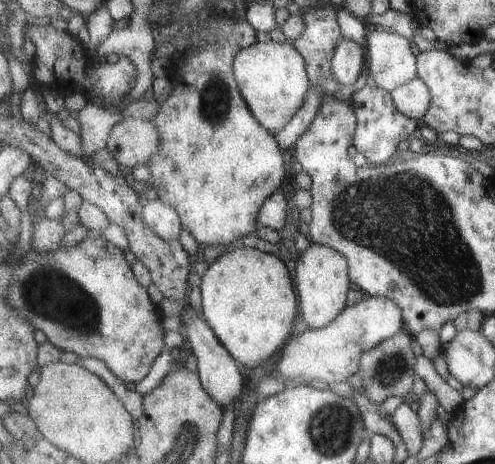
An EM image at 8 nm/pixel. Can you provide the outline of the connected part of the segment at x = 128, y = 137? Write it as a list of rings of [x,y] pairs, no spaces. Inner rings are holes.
[[[125,118],[121,123],[115,125],[113,132],[109,135],[107,151],[113,155],[113,159],[125,168],[149,167],[153,155],[159,151],[161,145],[161,133],[153,120]]]

